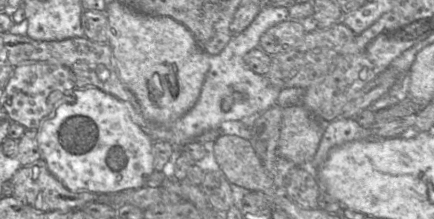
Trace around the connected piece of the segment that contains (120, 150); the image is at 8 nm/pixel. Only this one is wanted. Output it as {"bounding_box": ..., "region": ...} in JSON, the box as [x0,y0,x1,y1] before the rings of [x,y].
{"bounding_box":[37,87,154,194],"region":[[[96,87],[75,88],[63,97],[37,129],[37,142],[48,170],[70,191],[97,194],[145,186],[154,170],[154,141],[132,120],[133,105]]]}

